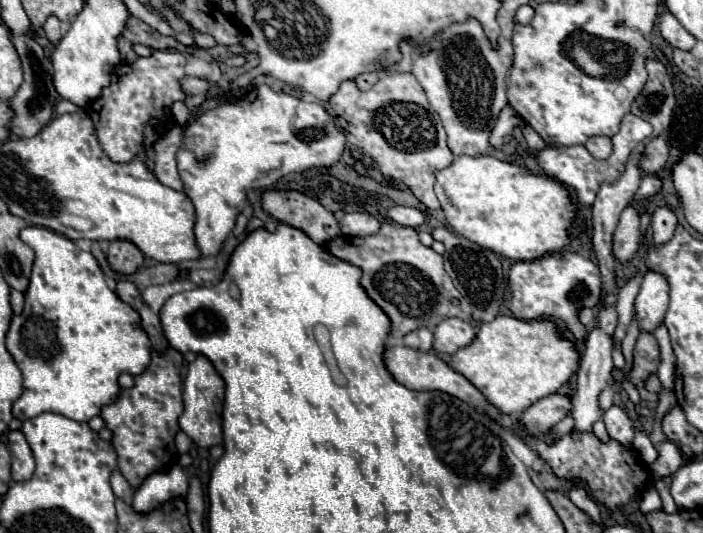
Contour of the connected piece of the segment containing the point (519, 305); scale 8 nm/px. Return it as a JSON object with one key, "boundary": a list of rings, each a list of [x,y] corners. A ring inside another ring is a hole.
{"boundary":[[[558,251],[540,260],[516,262],[508,272],[508,286],[512,292],[510,312],[518,320],[558,320],[572,334],[570,340],[582,344],[588,336],[586,326],[578,320],[582,308],[594,308],[602,298],[602,278],[598,266],[572,251]]]}

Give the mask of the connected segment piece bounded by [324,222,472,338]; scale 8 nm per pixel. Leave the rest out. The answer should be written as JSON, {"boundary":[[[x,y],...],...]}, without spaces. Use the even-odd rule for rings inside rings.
{"boundary":[[[384,222],[378,234],[364,238],[338,236],[326,242],[324,248],[338,260],[354,264],[362,270],[360,286],[390,318],[390,336],[394,338],[402,338],[422,326],[434,330],[436,322],[450,316],[462,320],[470,320],[472,316],[472,306],[452,286],[452,280],[442,266],[442,256],[432,248],[422,246],[414,228]]]}

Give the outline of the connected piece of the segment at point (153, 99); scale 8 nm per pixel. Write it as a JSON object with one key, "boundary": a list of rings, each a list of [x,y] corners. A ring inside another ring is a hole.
{"boundary":[[[156,50],[150,58],[138,58],[134,64],[122,64],[116,68],[112,84],[97,98],[103,103],[99,111],[99,122],[95,124],[98,140],[104,152],[114,162],[130,162],[142,148],[142,128],[150,116],[168,116],[170,104],[184,98],[180,90],[180,80],[184,78],[186,56],[176,50]]]}

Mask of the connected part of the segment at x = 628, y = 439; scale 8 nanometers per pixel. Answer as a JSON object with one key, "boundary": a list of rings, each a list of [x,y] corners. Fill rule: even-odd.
{"boundary":[[[612,406],[610,410],[604,412],[604,418],[602,422],[606,424],[606,430],[610,434],[612,440],[616,440],[618,444],[622,444],[624,448],[630,448],[632,446],[632,438],[634,438],[634,422],[628,418],[626,410],[624,408],[618,408],[618,406]]]}

